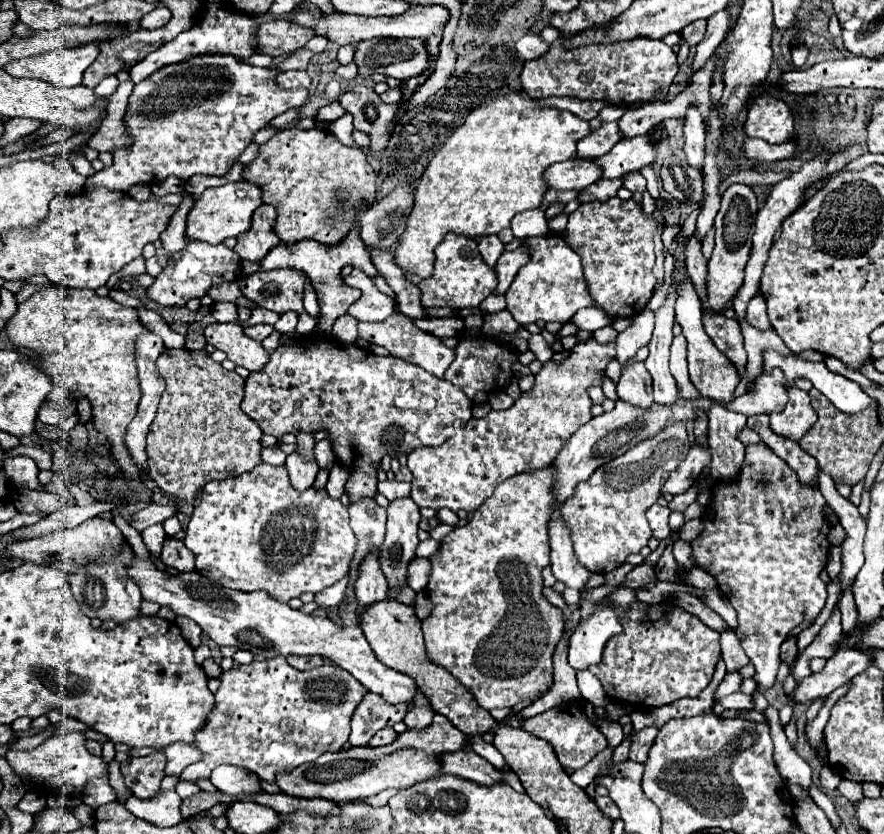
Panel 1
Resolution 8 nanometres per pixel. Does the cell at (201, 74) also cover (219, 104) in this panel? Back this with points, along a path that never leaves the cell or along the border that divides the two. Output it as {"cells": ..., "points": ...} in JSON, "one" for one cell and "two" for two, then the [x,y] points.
{"cells":"one","points":[[213,88]]}

